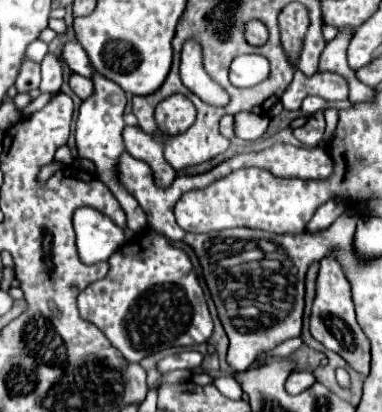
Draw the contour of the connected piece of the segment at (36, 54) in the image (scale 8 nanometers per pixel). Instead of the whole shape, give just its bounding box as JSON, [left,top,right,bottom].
[26,40,48,62]

